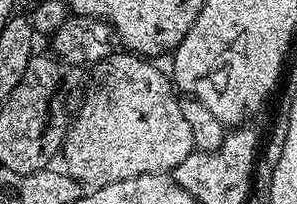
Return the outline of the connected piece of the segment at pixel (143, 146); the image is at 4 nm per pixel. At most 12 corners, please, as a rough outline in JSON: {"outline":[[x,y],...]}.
{"outline":[[112,52],[90,67],[61,162],[84,187],[195,153],[172,79]]}

